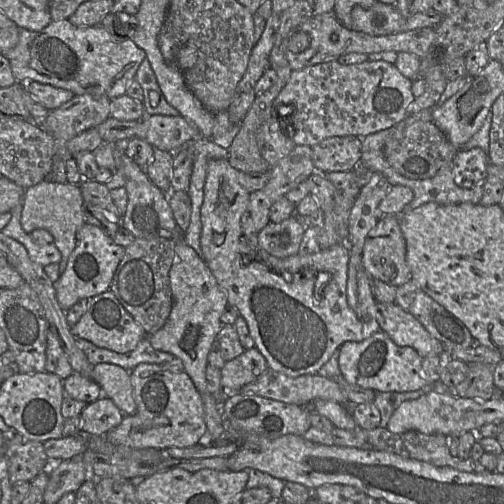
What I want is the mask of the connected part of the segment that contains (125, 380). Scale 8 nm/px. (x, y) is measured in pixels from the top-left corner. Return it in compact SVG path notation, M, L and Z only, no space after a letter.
M99 363L93 366L90 377L124 415L133 415L137 410L130 372L115 364Z

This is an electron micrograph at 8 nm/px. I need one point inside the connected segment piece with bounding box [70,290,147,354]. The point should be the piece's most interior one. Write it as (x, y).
(107, 324)

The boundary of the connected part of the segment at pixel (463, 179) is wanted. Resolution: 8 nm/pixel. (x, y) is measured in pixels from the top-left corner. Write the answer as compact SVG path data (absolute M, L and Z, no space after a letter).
M479 147L457 150L452 162L454 182L465 189L473 188L479 181L485 181L489 163L487 152Z

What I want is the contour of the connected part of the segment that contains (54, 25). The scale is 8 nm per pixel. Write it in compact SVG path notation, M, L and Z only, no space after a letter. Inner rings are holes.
M63 19L52 20L41 31L20 29L18 43L6 53L6 58L10 62L15 79L22 84L36 81L69 90L76 96L90 94L115 99L126 93L141 62L146 58L146 53L134 43L133 39L113 35L100 24L90 27L77 27L68 19Z

